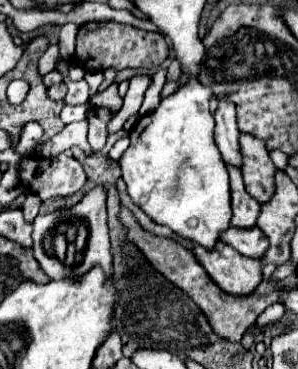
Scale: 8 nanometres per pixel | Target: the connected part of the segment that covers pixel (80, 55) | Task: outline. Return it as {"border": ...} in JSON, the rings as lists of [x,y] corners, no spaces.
{"border":[[[87,22],[79,26],[75,56],[71,58],[71,66],[79,66],[83,70],[125,70],[125,68],[153,68],[169,58],[169,46],[161,34],[139,30],[131,24],[119,22]]]}

